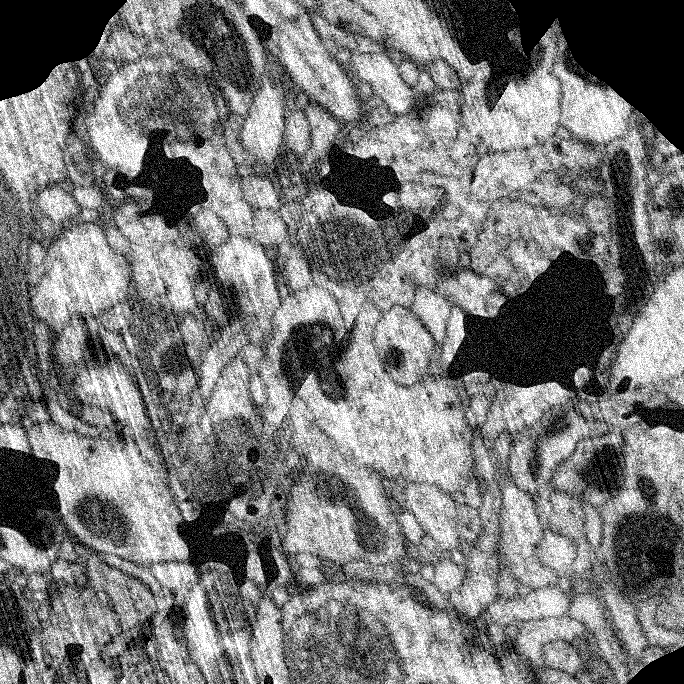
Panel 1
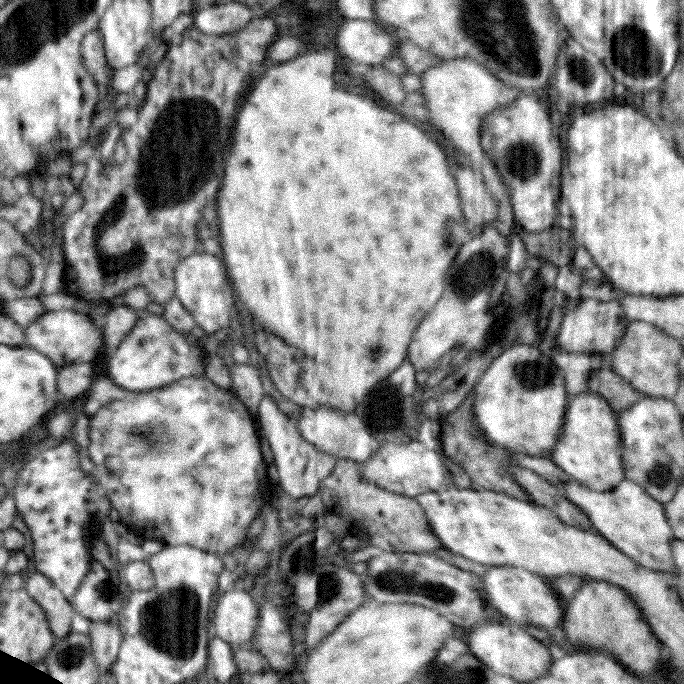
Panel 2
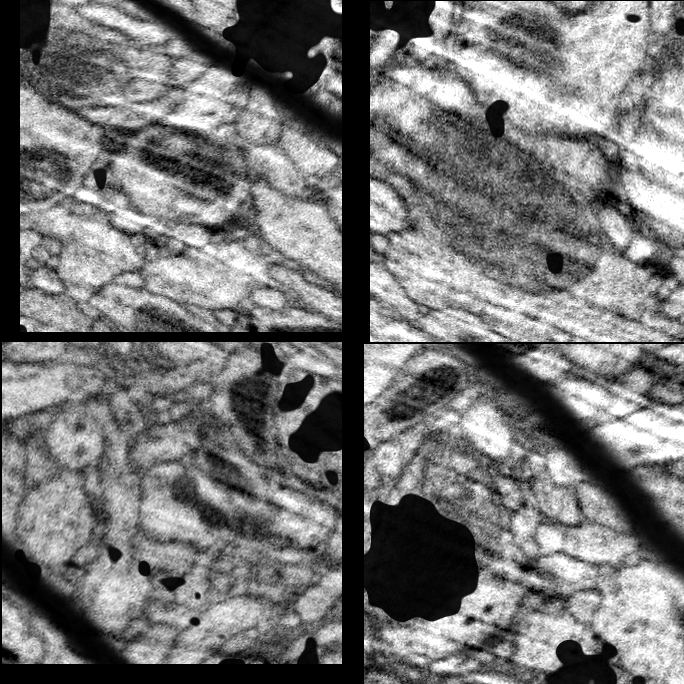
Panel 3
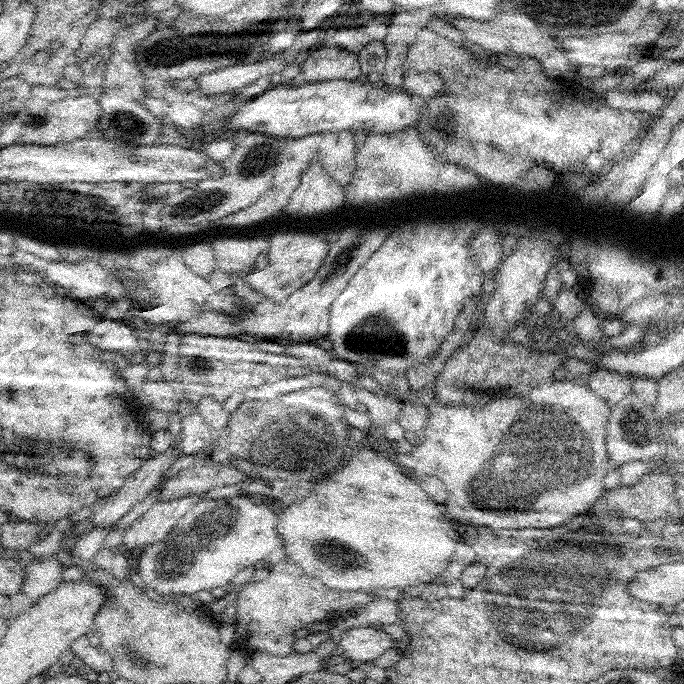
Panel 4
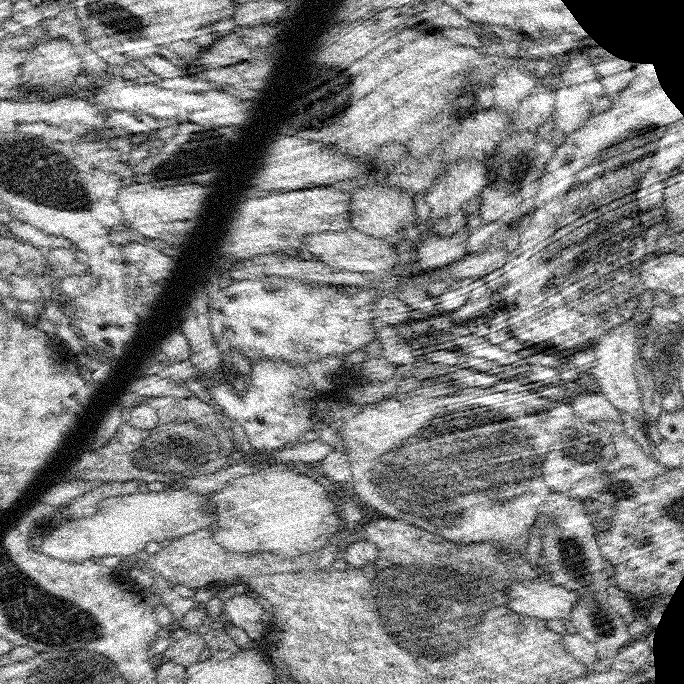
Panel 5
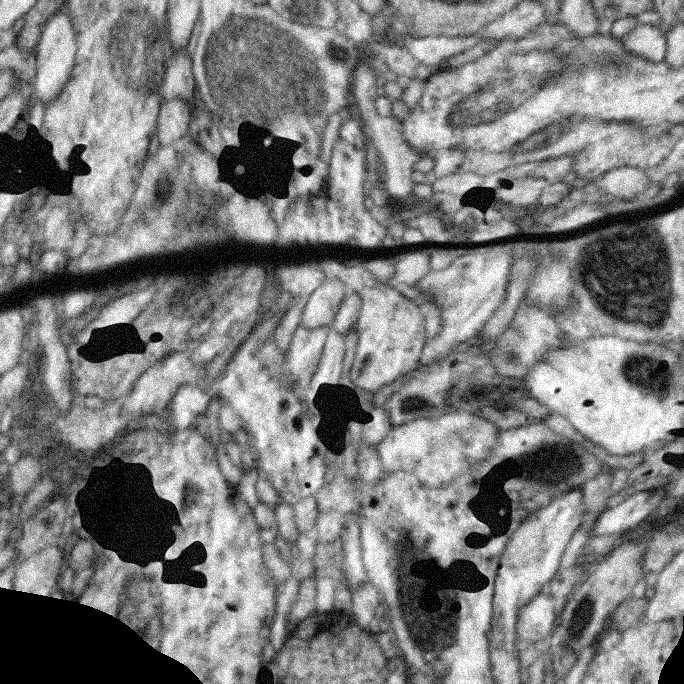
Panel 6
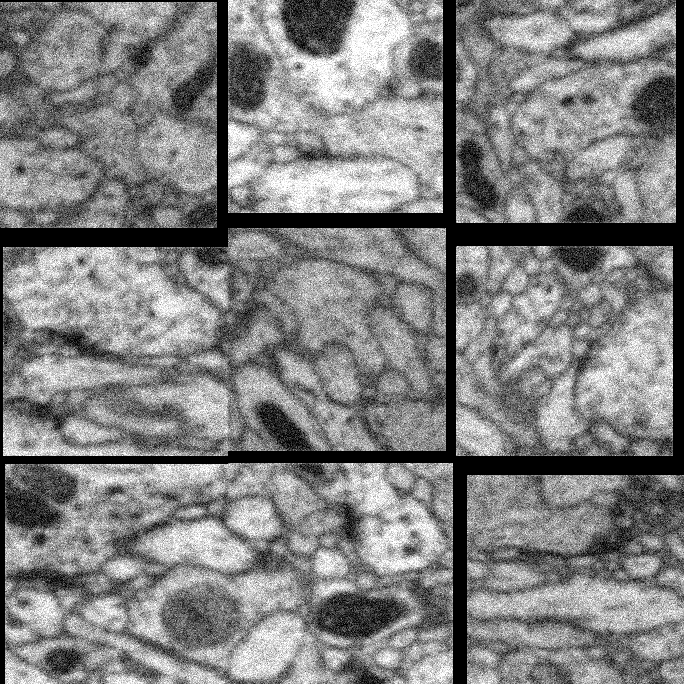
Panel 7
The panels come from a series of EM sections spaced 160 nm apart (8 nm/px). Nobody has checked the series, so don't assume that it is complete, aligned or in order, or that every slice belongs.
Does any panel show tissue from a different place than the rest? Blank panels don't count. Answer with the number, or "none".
2

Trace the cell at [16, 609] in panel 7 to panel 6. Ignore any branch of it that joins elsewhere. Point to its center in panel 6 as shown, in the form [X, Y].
[255, 75]

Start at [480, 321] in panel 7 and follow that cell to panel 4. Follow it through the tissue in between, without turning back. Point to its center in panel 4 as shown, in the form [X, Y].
[220, 365]

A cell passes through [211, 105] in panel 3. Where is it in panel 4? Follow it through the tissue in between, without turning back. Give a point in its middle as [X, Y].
[195, 435]

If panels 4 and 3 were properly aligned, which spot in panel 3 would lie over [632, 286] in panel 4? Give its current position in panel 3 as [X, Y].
[441, 632]

